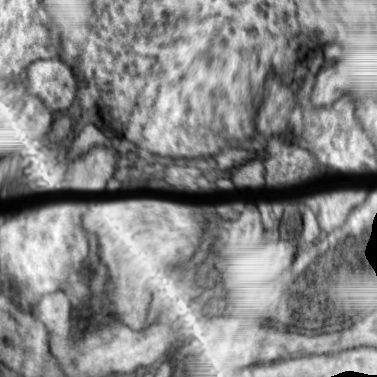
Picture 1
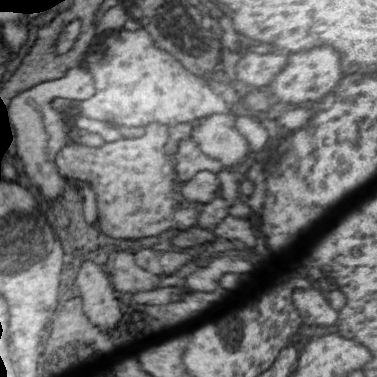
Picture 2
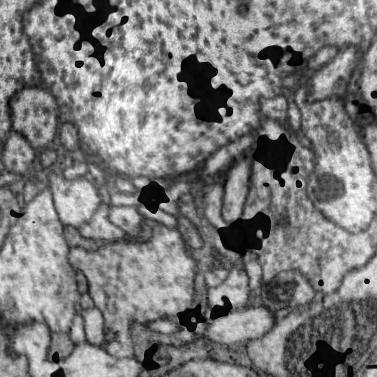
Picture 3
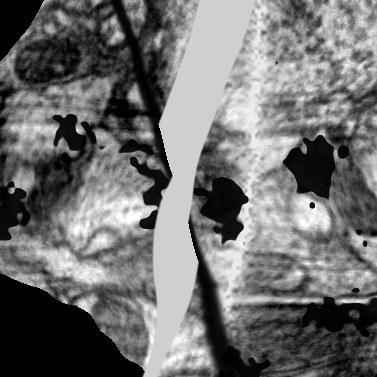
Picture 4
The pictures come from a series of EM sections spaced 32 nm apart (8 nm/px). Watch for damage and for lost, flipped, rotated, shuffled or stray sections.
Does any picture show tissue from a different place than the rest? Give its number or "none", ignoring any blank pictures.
none

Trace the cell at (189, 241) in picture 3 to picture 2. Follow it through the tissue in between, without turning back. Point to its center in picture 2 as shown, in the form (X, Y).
(190, 237)

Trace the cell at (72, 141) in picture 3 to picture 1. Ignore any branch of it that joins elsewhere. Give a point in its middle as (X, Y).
(89, 94)

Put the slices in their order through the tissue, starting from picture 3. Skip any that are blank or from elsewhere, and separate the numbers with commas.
3, 2, 1, 4

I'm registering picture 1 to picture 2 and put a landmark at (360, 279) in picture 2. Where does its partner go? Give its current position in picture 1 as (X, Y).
(312, 23)

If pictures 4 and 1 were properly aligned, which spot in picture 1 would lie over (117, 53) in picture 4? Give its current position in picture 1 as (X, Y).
(49, 138)

